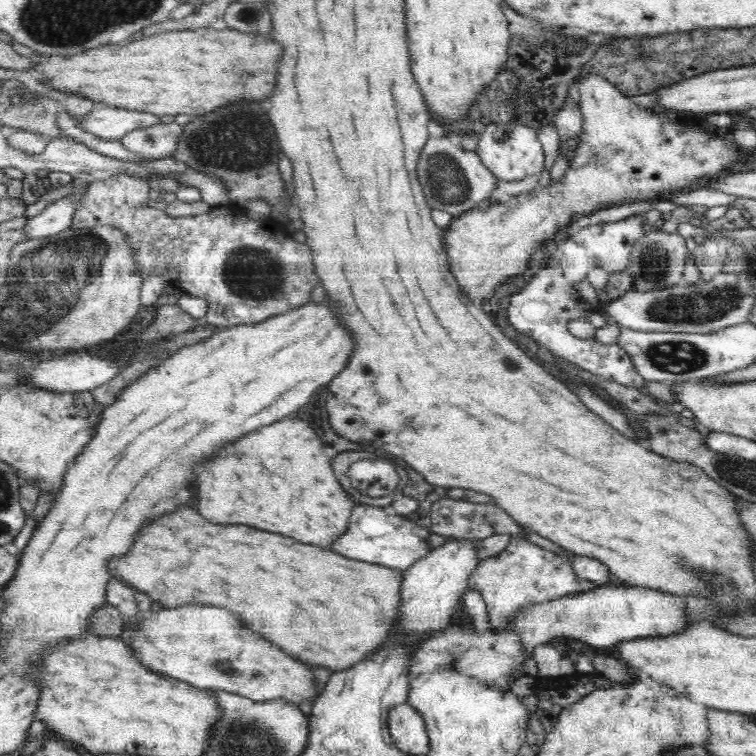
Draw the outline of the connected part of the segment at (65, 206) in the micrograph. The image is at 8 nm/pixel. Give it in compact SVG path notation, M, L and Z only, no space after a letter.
M62 198L50 204L38 216L29 218L22 231L23 240L30 242L64 232L69 228L75 204L75 200Z

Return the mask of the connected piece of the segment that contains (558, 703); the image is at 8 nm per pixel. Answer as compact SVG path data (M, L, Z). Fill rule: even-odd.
M584 673L584 682L586 684L570 686L570 688L562 688L562 686L554 684L553 687L550 687L550 696L548 696L548 694L544 694L544 682L538 682L536 678L534 686L532 686L534 694L536 694L536 708L529 712L527 722L528 738L526 738L526 742L530 746L542 746L565 708L576 705L577 702L590 696L596 690L612 690L613 686L611 680L599 674L590 678Z

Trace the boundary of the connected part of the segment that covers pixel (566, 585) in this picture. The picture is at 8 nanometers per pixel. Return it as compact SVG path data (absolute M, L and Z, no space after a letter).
M511 538L508 546L498 554L482 560L482 564L470 576L468 590L477 592L484 599L494 628L502 630L509 616L521 605L527 602L541 603L553 601L574 594L584 594L596 590L597 586L576 575L572 562L564 556L546 550L526 539Z

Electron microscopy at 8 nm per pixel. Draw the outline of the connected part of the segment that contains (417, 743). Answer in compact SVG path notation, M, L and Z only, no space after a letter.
M405 702L387 710L386 724L392 744L404 753L426 755L429 747L422 717Z

